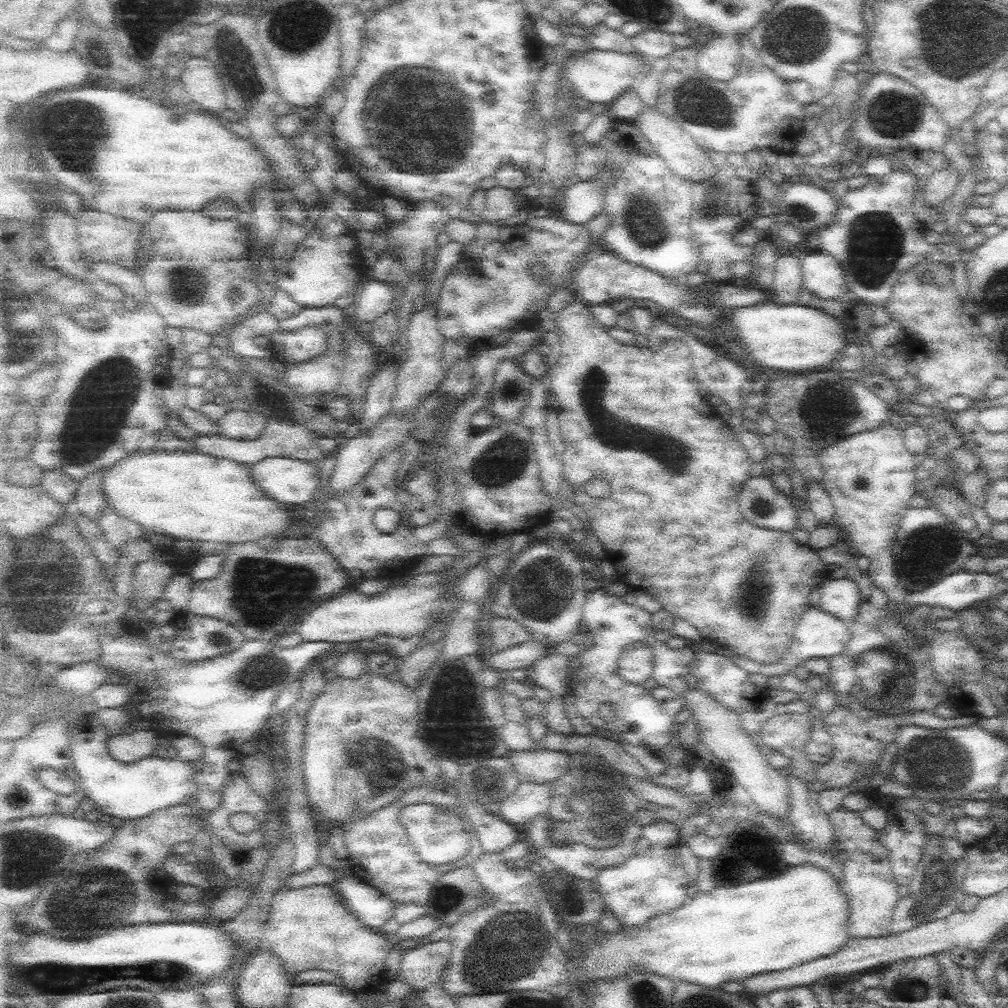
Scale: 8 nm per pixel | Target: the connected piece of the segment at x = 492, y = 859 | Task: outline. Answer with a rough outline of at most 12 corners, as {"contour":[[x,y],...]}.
{"contour":[[472,864],[493,903],[451,926],[454,996],[570,992],[542,876]]}

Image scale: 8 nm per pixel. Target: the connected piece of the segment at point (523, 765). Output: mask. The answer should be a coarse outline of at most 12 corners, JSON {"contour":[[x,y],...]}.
{"contour":[[510,751],[520,783],[544,784],[568,771],[568,751]]}

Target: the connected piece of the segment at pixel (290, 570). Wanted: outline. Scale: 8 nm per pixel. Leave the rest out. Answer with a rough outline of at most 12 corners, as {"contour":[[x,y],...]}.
{"contour":[[316,538],[230,550],[188,609],[247,640],[294,633],[346,586]]}

